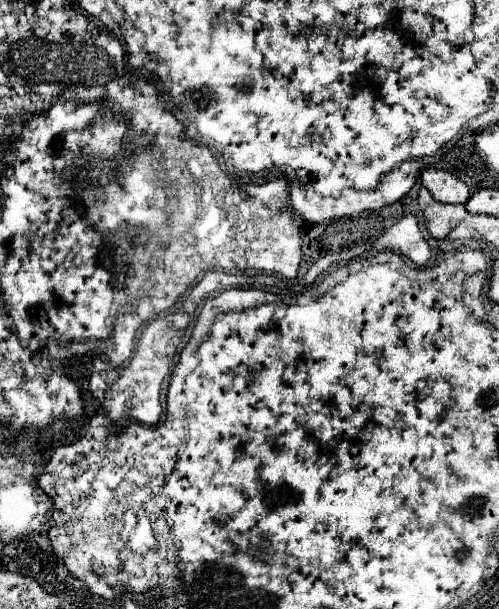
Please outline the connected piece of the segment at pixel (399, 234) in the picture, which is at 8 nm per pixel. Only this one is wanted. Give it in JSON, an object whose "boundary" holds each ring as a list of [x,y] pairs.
{"boundary":[[[412,214],[396,222],[392,228],[384,230],[382,236],[370,242],[370,248],[374,248],[374,254],[382,250],[394,250],[410,258],[416,266],[426,266],[430,260],[430,248],[418,228],[416,216]]]}

